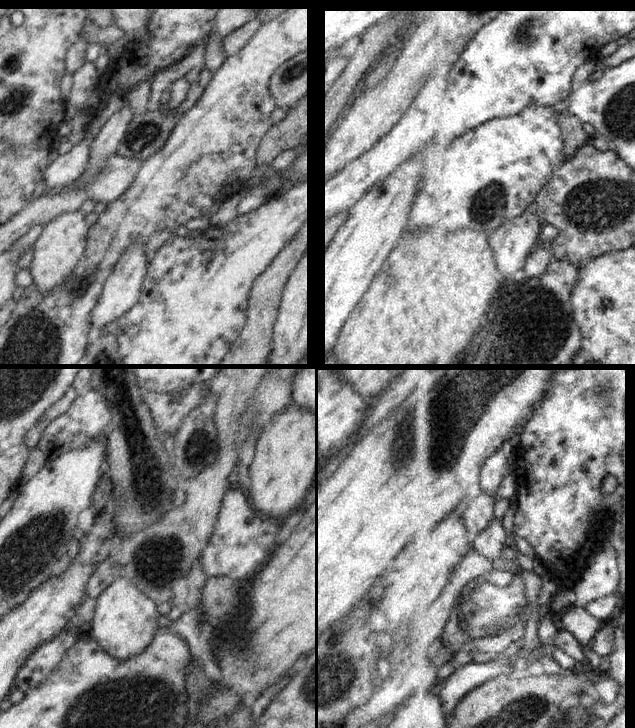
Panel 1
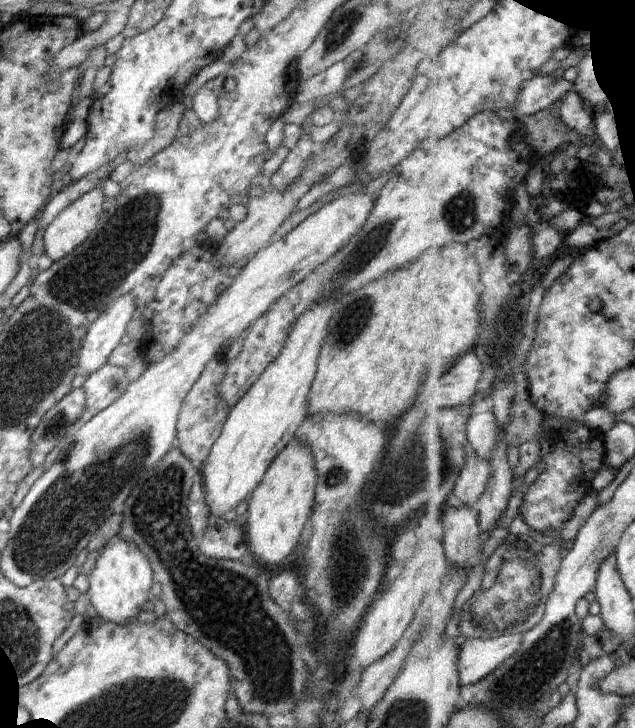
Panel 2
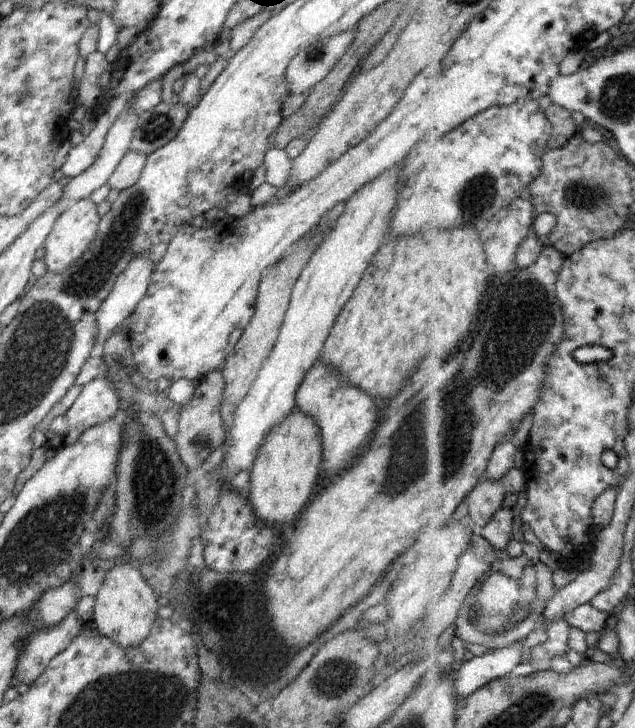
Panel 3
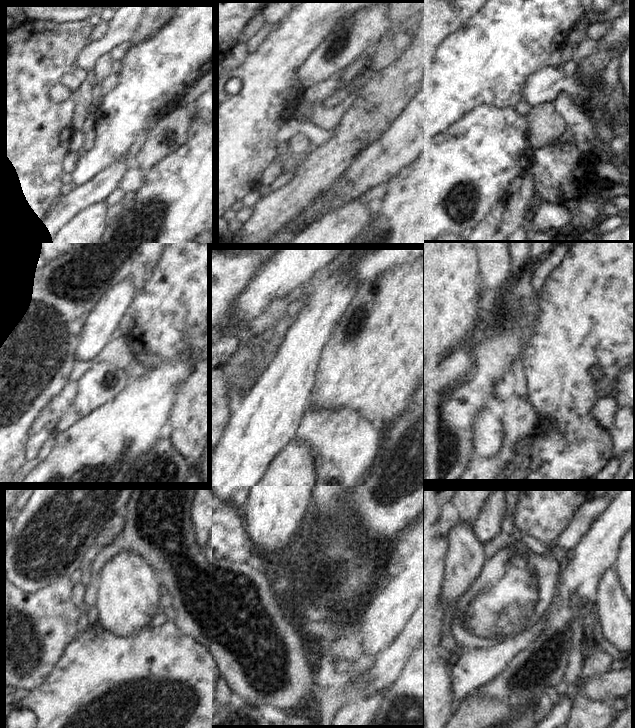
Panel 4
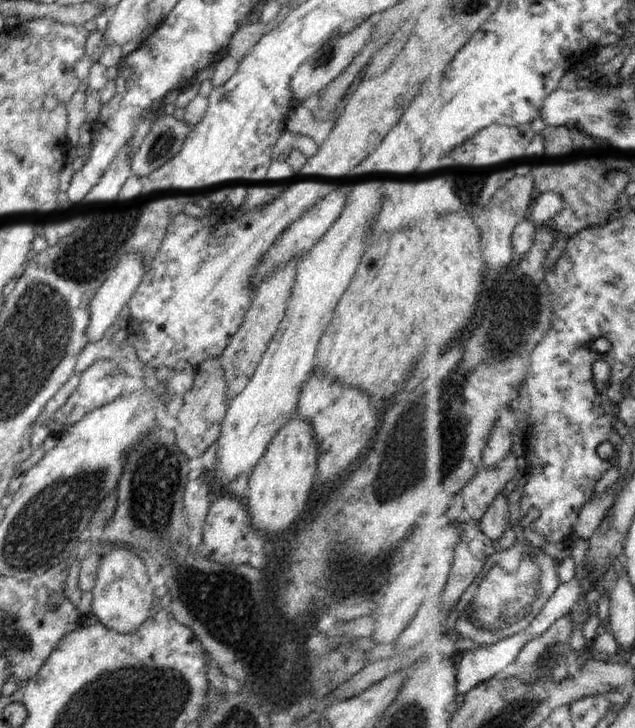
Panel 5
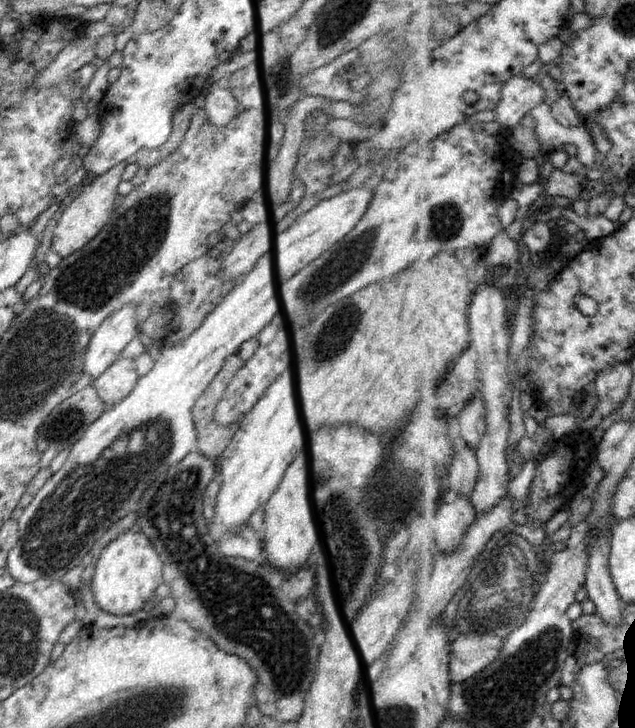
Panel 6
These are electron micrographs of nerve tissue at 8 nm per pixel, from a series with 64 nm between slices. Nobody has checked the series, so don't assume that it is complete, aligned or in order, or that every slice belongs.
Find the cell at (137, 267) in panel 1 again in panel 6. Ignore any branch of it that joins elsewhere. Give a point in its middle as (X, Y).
(106, 346)

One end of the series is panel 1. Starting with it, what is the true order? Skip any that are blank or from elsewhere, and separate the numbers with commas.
1, 3, 5, 4, 2, 6

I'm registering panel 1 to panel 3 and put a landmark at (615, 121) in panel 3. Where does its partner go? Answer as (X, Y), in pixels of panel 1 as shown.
(622, 132)

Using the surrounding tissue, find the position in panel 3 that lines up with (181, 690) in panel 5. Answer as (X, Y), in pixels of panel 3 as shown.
(182, 694)

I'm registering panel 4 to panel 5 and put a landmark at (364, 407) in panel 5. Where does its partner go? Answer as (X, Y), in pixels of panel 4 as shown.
(365, 421)

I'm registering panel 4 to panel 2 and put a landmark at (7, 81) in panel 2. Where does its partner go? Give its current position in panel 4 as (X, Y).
(14, 88)

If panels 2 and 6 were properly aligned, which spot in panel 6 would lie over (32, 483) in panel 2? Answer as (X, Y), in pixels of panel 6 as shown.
(39, 482)

